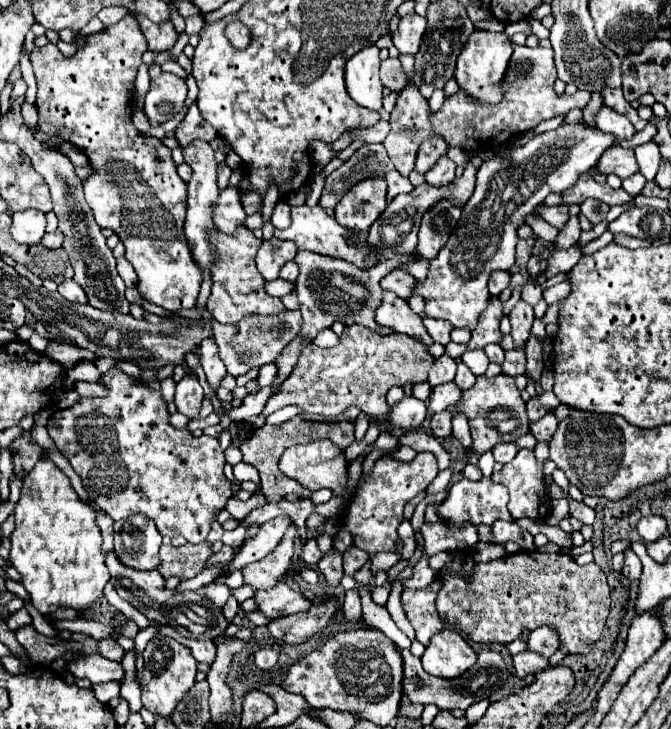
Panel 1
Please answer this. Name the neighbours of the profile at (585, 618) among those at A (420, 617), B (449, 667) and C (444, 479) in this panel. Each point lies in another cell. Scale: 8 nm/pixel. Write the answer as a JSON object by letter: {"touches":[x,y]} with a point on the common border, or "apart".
{"A":{"touches":[435,601]},"B":{"touches":[458,632]},"C":"apart"}

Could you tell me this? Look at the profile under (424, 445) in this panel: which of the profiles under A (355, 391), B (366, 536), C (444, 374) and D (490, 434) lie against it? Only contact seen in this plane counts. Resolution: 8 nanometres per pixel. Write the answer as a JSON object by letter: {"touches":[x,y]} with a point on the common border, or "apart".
{"A":"apart","B":{"touches":[434,455]},"C":"apart","D":"apart"}

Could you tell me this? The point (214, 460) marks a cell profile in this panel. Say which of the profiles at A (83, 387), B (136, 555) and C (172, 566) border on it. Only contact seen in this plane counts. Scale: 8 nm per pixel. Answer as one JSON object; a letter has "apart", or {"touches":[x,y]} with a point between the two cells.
{"A":{"touches":[99,397]},"B":{"touches":[155,526]},"C":{"touches":[196,543]}}

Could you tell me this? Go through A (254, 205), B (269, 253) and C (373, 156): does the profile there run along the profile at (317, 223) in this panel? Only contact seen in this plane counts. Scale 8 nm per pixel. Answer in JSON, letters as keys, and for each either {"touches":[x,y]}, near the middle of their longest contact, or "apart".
{"A":"apart","B":{"touches":[287,239]},"C":{"touches":[324,209]}}

